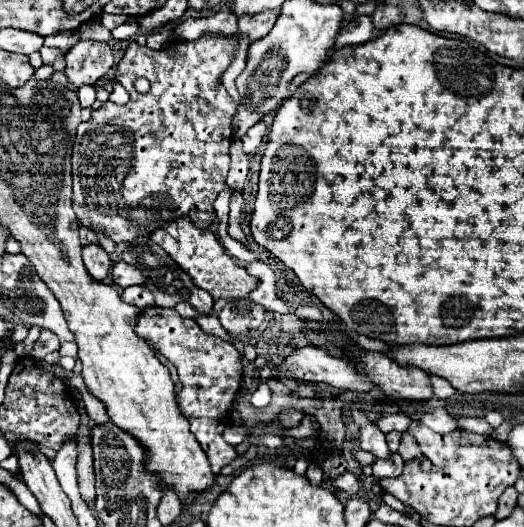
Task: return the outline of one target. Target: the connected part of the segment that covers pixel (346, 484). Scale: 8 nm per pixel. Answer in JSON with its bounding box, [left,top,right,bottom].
[332,471,360,495]

